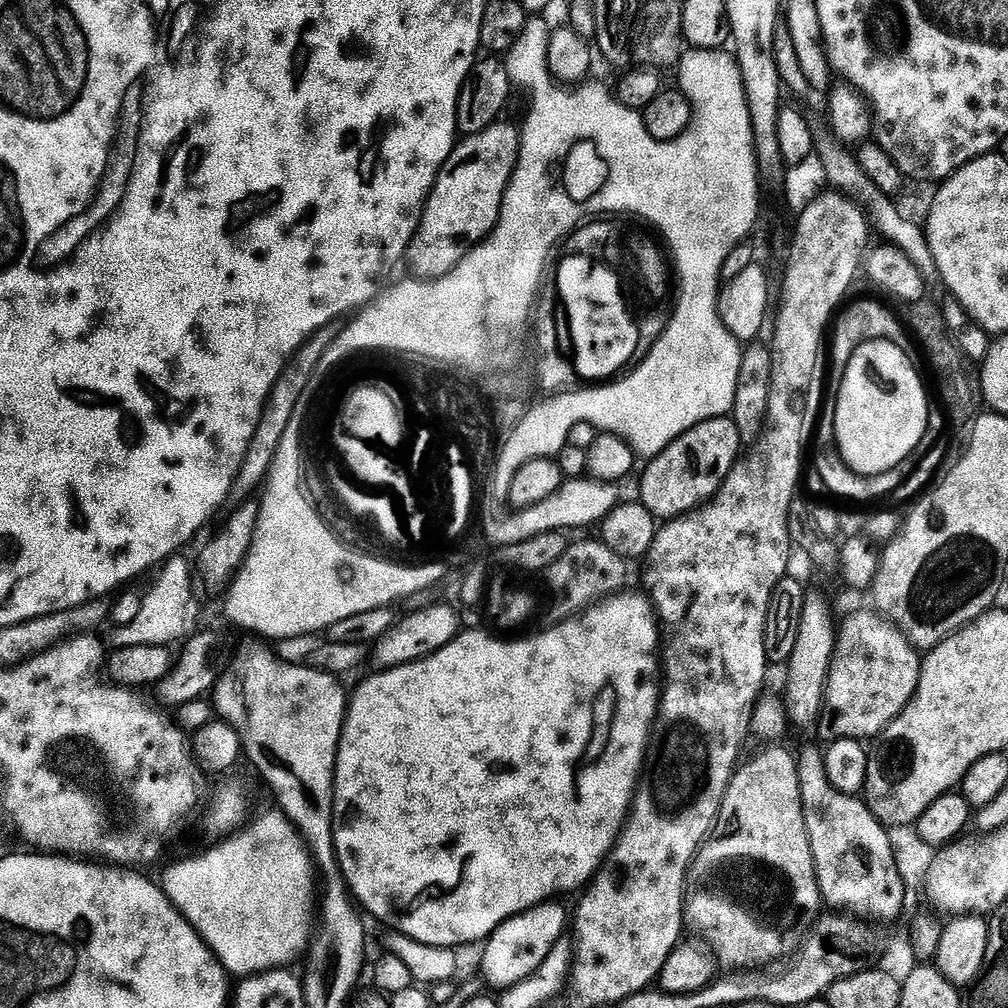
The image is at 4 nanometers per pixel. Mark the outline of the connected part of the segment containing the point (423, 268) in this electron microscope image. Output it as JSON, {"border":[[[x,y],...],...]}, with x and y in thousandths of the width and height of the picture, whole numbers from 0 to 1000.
{"border":[[[493,121],[474,133],[460,135],[438,165],[433,183],[425,194],[425,200],[421,204],[417,226],[413,229],[413,234],[407,240],[403,251],[412,262],[412,271],[428,274],[429,277],[438,277],[445,272],[453,263],[454,257],[461,254],[465,246],[475,242],[477,238],[483,238],[484,233],[492,227],[492,221],[496,218],[496,205],[516,156],[517,128],[513,124],[511,127],[508,123],[500,122]]]}

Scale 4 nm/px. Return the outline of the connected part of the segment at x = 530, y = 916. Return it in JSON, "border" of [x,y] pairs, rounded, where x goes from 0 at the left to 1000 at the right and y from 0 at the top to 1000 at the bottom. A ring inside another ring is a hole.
{"border":[[[553,895],[531,897],[514,909],[507,909],[498,915],[479,938],[480,949],[476,952],[476,964],[488,982],[503,982],[509,977],[529,968],[536,961],[546,942],[561,928],[560,920],[564,920],[565,905]]]}

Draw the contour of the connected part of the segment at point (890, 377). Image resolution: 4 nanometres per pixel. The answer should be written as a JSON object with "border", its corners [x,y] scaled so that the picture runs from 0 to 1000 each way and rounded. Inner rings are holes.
{"border":[[[864,337],[851,343],[839,363],[839,371],[832,382],[833,390],[829,392],[829,438],[834,456],[853,472],[870,472],[890,464],[915,438],[915,431],[921,425],[923,398],[905,355],[883,339]]]}

